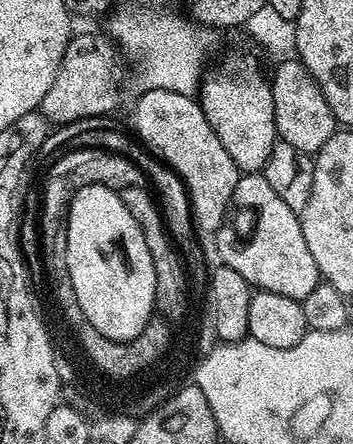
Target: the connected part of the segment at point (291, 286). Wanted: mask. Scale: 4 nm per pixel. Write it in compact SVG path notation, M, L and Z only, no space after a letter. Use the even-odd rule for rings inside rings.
M245 173L238 178L233 194L233 203L257 210L257 228L249 243L237 248L233 243L221 247L221 259L231 269L244 277L253 289L279 293L298 301L305 299L319 281L315 257L303 241L303 229L298 212L287 209L287 204L267 185L264 174Z

